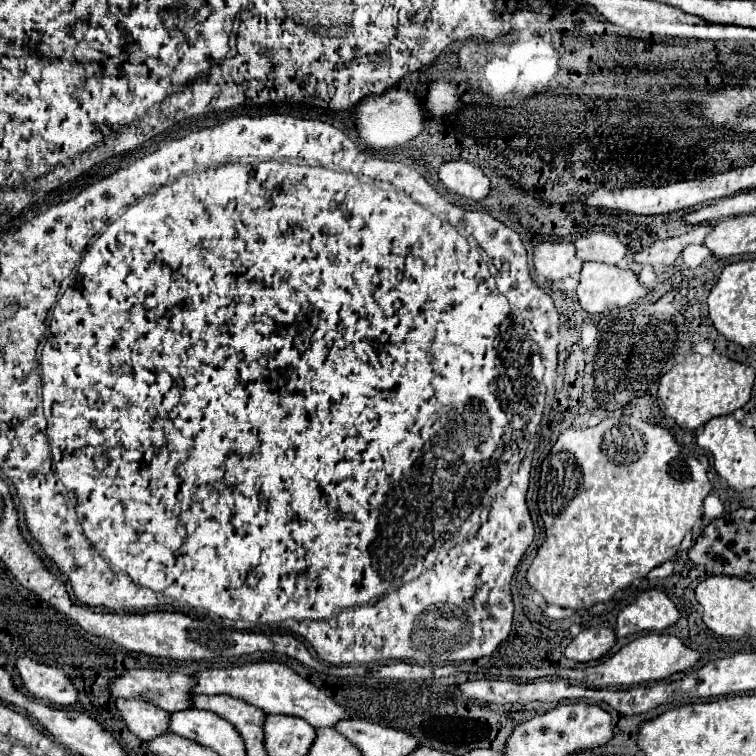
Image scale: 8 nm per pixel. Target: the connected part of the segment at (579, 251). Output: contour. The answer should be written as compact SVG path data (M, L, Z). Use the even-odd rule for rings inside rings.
M594 232L590 234L590 238L576 240L576 256L580 256L580 260L618 264L626 258L626 254L628 248L616 236L610 234Z

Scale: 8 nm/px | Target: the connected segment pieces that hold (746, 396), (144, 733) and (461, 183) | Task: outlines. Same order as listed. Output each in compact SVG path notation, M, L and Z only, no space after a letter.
M690 354L684 358L682 364L674 366L670 372L662 376L658 388L658 404L660 410L666 416L674 418L680 428L696 430L716 416L732 414L734 410L742 408L750 400L752 384L754 370L744 364L720 356Z
M118 698L116 708L126 722L128 730L140 740L150 740L150 736L160 736L168 732L168 712L156 708L142 698Z
M446 162L440 166L438 176L448 190L470 200L484 200L490 192L490 180L468 162Z

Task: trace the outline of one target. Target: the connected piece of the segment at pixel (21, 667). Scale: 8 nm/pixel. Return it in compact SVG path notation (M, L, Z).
M28 656L16 660L16 672L22 680L22 688L36 700L48 700L58 706L76 702L76 688L64 670L40 664Z

